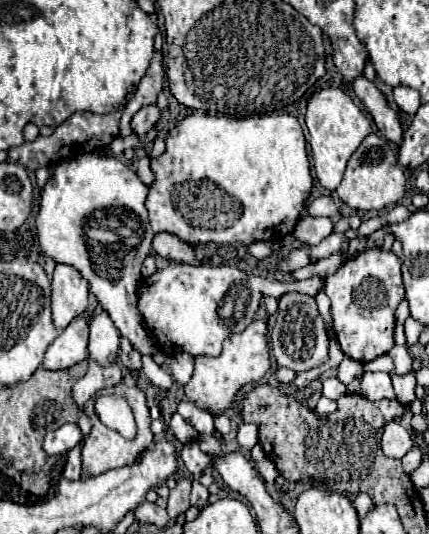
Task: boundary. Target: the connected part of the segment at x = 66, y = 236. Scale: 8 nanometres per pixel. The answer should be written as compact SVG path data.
M79 155L53 165L53 175L41 193L37 237L45 255L55 263L75 267L91 285L91 293L109 313L111 321L141 355L159 349L149 337L137 311L141 263L151 251L153 231L147 217L147 185L115 157Z

